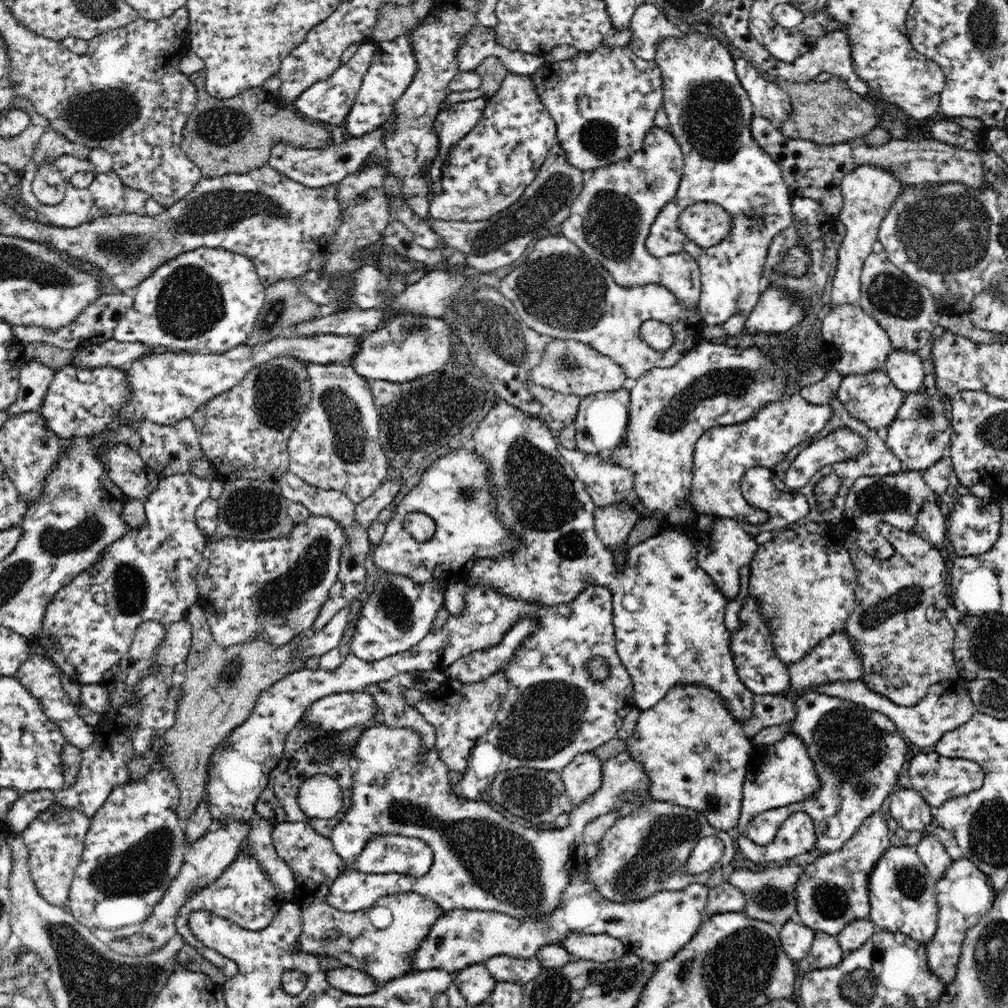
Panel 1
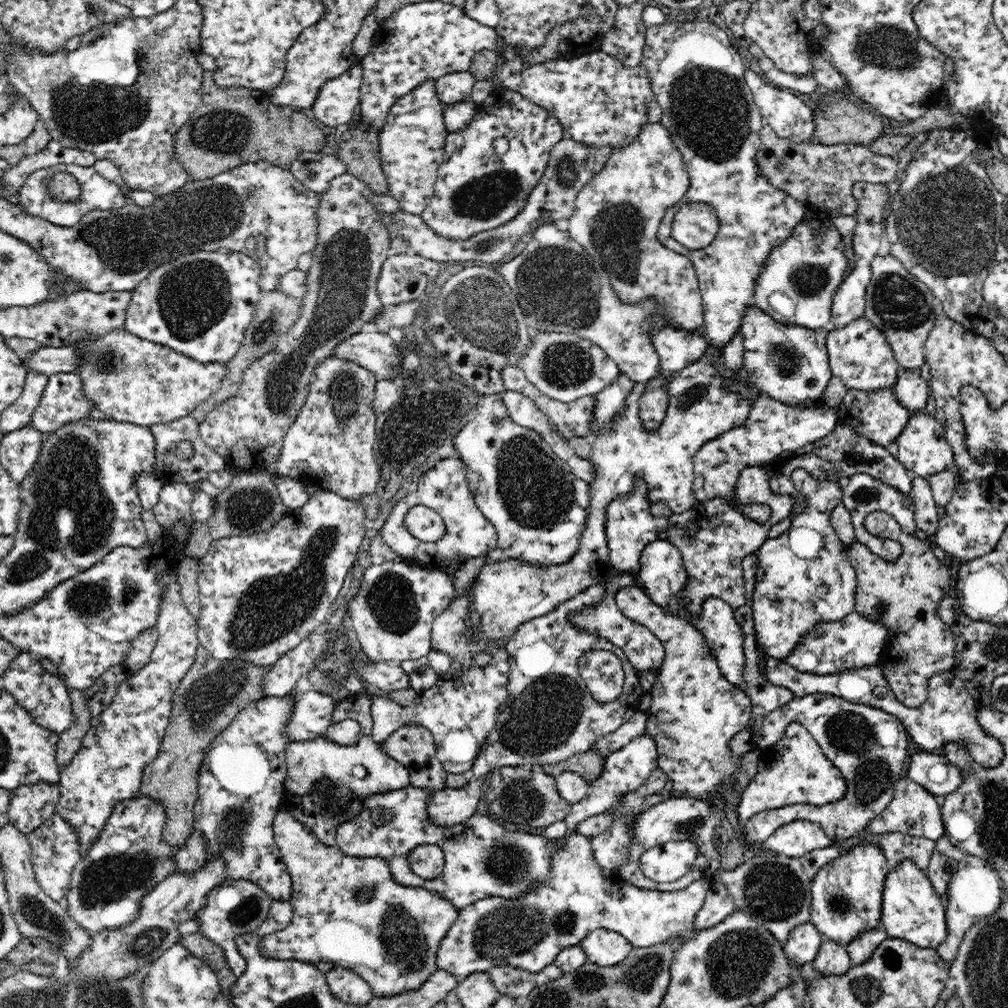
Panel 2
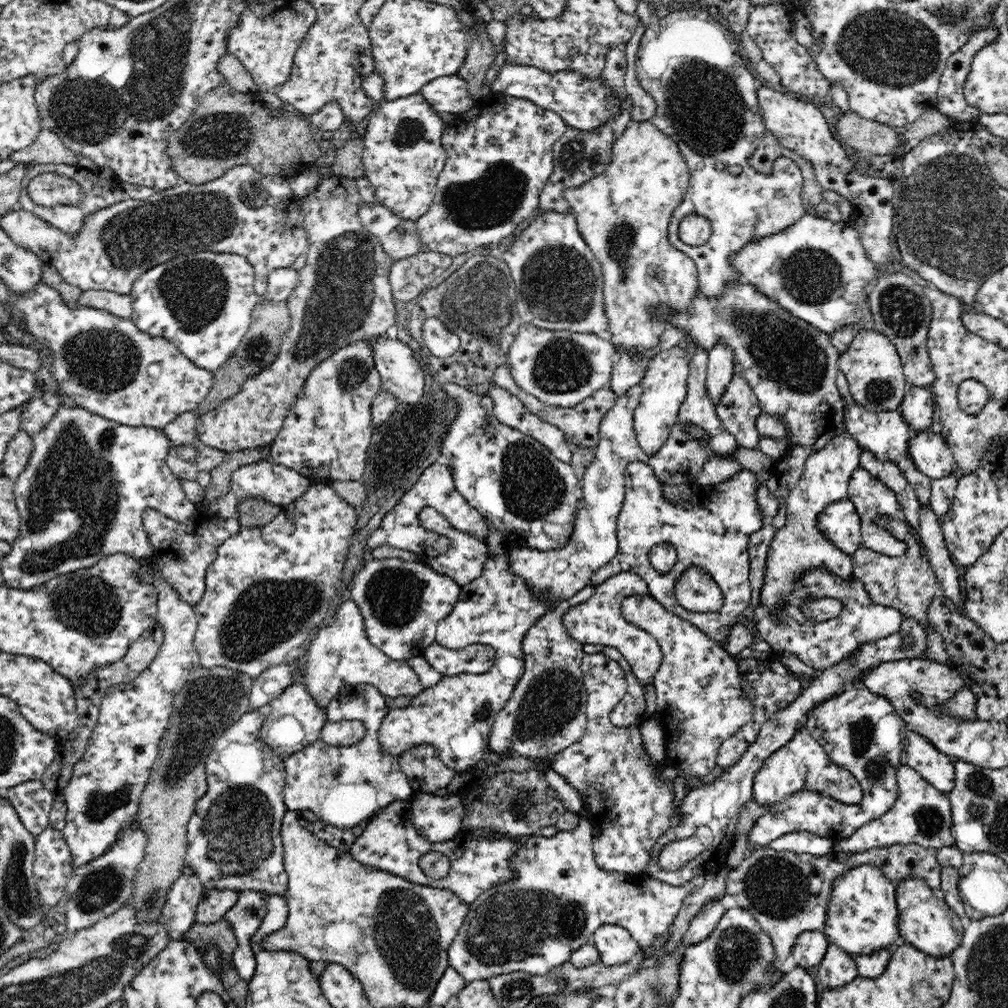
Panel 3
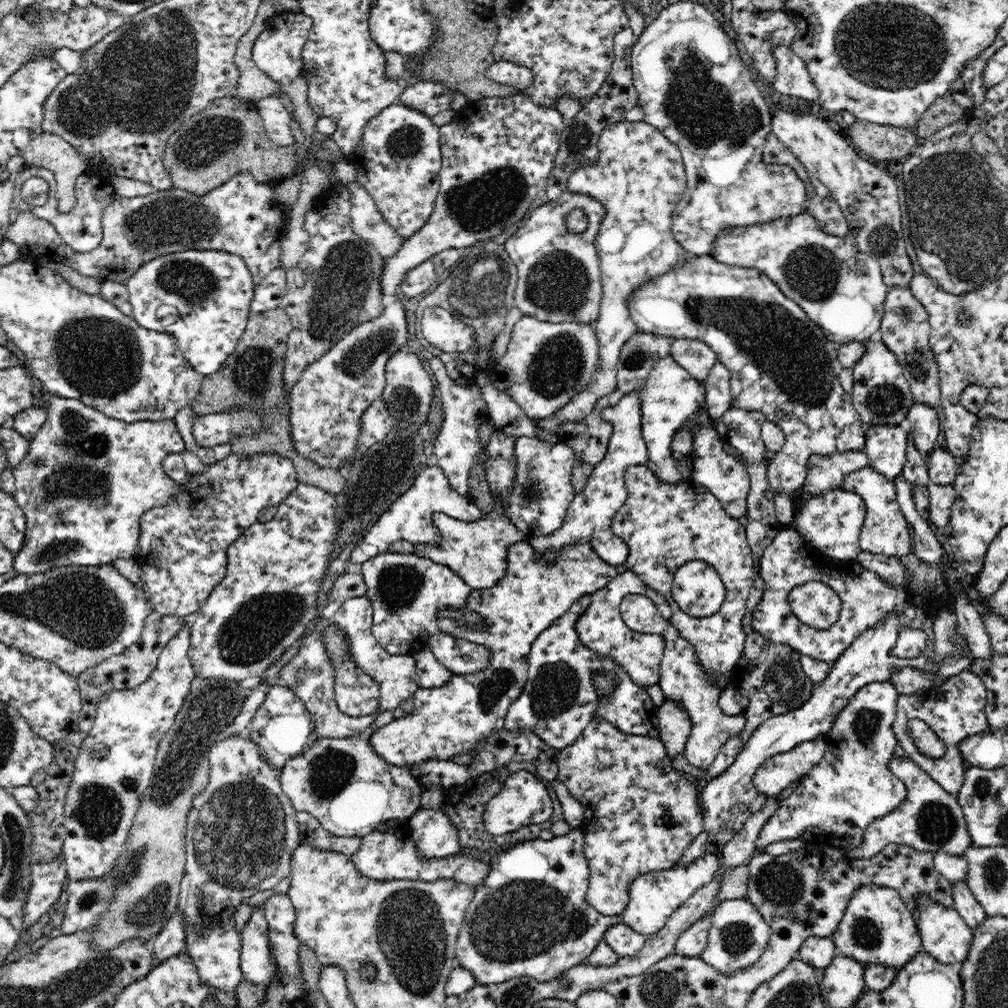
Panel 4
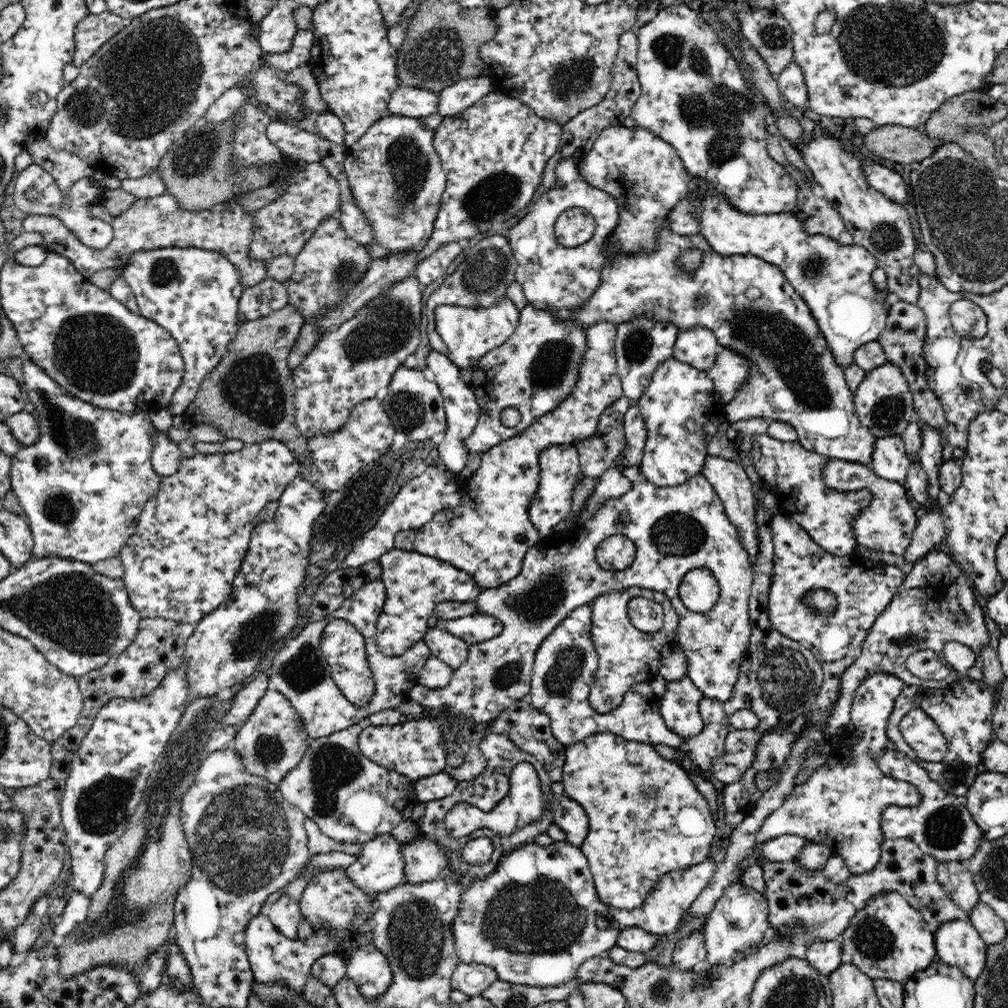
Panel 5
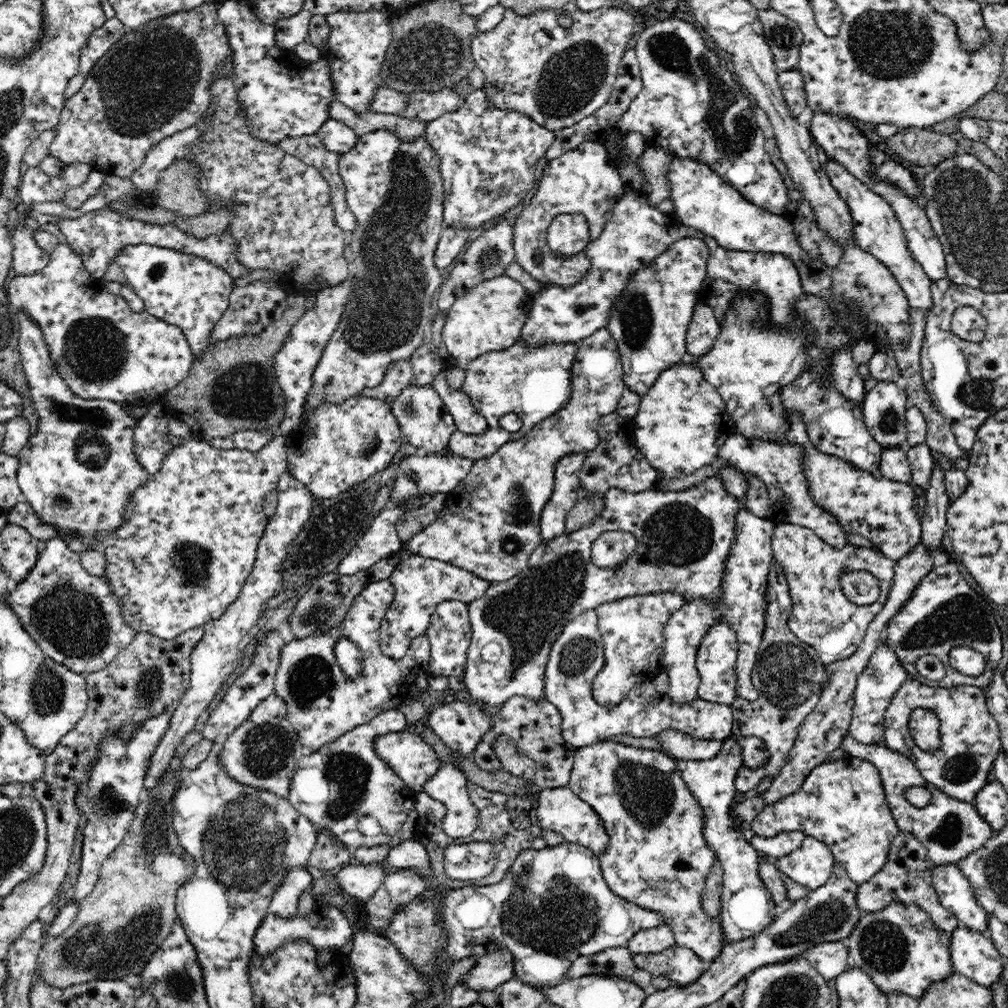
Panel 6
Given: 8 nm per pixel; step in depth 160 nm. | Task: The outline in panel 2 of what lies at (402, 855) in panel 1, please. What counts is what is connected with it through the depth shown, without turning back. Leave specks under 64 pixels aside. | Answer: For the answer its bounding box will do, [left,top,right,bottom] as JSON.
[260,811,460,997]

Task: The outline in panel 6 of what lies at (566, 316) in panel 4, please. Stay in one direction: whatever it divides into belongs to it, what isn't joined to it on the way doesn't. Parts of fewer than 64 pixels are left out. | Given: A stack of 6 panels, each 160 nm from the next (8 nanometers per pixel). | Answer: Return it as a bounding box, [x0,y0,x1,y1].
[513,141,627,288]

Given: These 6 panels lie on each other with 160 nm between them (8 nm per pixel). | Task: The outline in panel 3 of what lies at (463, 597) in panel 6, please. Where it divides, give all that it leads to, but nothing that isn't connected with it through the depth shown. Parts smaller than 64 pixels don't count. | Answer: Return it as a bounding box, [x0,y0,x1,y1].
[346,558,461,661]

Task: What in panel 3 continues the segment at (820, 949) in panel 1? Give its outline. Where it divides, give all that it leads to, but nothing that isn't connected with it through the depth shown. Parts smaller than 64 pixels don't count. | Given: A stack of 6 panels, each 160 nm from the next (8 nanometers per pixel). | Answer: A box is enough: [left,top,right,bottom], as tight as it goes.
[818,943,859,989]

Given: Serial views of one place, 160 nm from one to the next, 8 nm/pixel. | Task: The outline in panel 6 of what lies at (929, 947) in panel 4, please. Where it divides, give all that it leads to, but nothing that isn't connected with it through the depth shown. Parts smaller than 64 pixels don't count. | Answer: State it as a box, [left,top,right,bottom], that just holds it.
[950,927,1003,987]

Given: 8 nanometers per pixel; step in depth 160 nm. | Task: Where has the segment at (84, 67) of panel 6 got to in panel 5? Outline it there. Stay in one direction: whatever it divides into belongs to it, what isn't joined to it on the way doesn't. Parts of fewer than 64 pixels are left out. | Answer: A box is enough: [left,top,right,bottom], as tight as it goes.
[74,10,126,66]

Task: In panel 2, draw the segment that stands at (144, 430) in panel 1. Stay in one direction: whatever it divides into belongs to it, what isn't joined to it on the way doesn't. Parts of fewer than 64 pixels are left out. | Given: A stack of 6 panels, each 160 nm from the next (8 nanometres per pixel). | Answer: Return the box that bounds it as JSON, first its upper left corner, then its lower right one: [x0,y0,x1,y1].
[149,414,226,483]

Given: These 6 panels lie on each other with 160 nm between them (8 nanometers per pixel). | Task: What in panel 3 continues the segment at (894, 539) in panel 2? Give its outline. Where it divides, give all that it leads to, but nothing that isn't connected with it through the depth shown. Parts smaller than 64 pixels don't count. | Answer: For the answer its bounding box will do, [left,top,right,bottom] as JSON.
[851,517,948,664]

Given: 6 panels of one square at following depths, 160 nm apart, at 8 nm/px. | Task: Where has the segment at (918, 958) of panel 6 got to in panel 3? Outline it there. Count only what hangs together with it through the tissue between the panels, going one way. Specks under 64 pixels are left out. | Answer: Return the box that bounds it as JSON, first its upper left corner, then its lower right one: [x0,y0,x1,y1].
[823,863,902,955]

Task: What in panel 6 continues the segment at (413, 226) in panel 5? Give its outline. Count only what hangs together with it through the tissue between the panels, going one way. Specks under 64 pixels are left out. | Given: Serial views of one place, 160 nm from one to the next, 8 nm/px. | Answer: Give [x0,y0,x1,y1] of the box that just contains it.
[303,129,444,419]

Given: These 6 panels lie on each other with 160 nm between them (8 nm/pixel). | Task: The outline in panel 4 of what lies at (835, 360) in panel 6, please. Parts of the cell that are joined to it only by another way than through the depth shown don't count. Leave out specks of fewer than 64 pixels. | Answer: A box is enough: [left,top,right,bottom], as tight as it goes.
[712,211,889,345]

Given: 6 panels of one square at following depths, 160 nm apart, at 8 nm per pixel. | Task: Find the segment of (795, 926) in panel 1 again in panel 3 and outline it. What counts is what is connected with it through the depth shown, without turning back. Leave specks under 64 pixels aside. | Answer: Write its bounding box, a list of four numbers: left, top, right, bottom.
[791,931,829,969]

